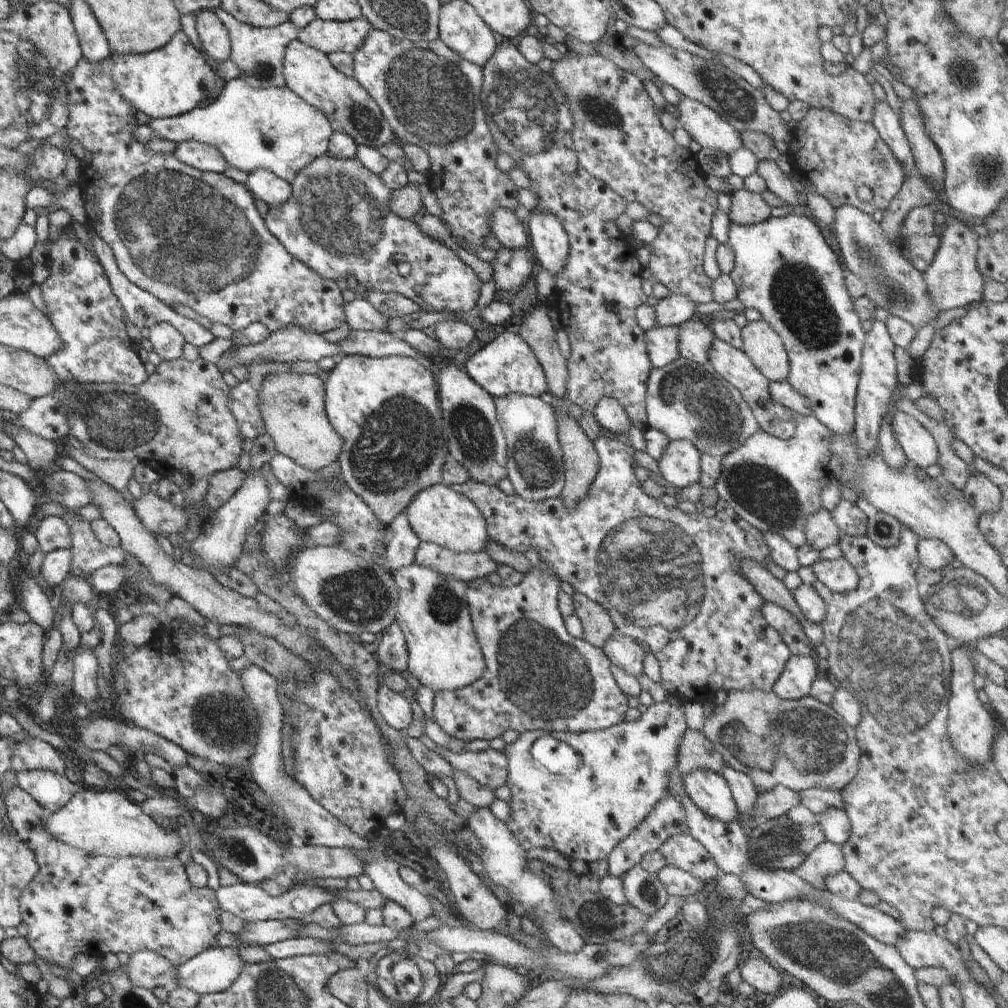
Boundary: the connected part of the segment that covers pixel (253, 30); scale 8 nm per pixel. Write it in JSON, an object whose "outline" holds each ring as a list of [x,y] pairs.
{"outline":[[[221,6],[214,8],[212,12],[222,21],[222,24],[229,32],[231,38],[231,55],[229,59],[240,67],[242,71],[240,77],[243,78],[243,81],[255,89],[283,87],[286,84],[283,73],[285,50],[287,44],[297,39],[297,28],[290,21],[270,28],[241,23]]]}

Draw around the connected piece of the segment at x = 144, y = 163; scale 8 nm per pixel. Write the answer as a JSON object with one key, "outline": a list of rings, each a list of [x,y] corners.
{"outline":[[[110,56],[104,57],[100,62],[91,63],[86,57],[82,57],[78,64],[73,68],[73,72],[69,74],[65,87],[67,88],[67,105],[69,108],[66,130],[64,132],[68,138],[72,138],[81,144],[85,150],[85,159],[81,161],[81,175],[78,180],[79,188],[83,193],[86,214],[89,218],[89,228],[94,230],[102,240],[110,246],[113,252],[117,267],[120,272],[128,278],[132,284],[138,286],[142,290],[149,292],[152,296],[158,298],[169,307],[172,304],[184,304],[188,308],[192,308],[194,312],[208,318],[210,322],[218,322],[224,324],[234,331],[246,328],[252,323],[262,323],[270,332],[275,333],[287,326],[294,325],[298,328],[316,333],[319,335],[326,334],[330,330],[340,328],[347,323],[346,315],[343,311],[344,300],[342,293],[336,285],[336,281],[322,278],[313,270],[310,270],[303,262],[294,258],[282,246],[282,243],[266,228],[265,220],[262,218],[256,205],[254,204],[253,194],[242,183],[237,183],[233,179],[226,177],[224,173],[204,172],[179,161],[174,153],[152,152],[145,144],[142,144],[133,133],[138,126],[135,114],[136,110],[129,105],[125,98],[115,89],[113,78],[111,75],[113,62]]]}

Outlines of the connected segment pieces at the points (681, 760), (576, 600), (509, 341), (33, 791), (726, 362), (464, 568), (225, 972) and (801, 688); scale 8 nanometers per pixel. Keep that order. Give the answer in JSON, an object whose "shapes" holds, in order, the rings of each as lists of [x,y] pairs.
{"shapes":[[[[686,729],[678,747],[677,758],[677,769],[682,775],[692,771],[712,771],[721,775],[725,762],[702,731]]],[[[574,591],[571,597],[575,606],[575,615],[583,626],[582,640],[602,649],[608,639],[618,634],[616,625],[606,609],[584,593]]],[[[504,331],[497,335],[491,342],[469,356],[465,367],[468,376],[493,397],[510,393],[539,397],[549,390],[536,355],[519,333],[514,333],[514,331]]],[[[39,770],[16,774],[17,785],[25,790],[46,811],[60,810],[82,790],[82,784],[74,784],[58,773]]],[[[716,337],[711,342],[708,354],[709,362],[714,370],[739,390],[742,398],[750,406],[762,431],[779,439],[789,439],[794,436],[797,426],[793,412],[788,407],[774,402],[769,391],[769,380],[752,364],[743,350],[737,349]]],[[[424,541],[417,548],[414,563],[430,567],[441,575],[453,576],[465,583],[477,578],[487,578],[498,567],[497,562],[487,552],[458,554]]],[[[214,947],[187,960],[177,969],[178,986],[192,989],[199,995],[219,993],[232,986],[248,964],[234,947]]],[[[792,655],[772,691],[780,698],[796,700],[810,694],[812,683],[818,676],[816,656]]]]}

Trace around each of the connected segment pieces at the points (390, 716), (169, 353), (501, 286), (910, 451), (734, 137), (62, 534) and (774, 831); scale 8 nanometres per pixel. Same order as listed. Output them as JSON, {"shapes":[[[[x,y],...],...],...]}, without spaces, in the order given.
{"shapes":[[[[381,685],[377,690],[377,705],[382,718],[392,728],[406,732],[412,722],[412,708],[406,697]]],[[[167,322],[152,325],[148,340],[163,361],[175,361],[182,357],[182,348],[186,343],[182,334]]],[[[501,247],[496,251],[496,258],[491,261],[495,288],[506,293],[517,293],[531,275],[535,256],[528,247],[510,250]]],[[[896,410],[891,418],[889,425],[894,438],[909,462],[923,470],[935,464],[939,457],[939,450],[928,429],[904,411]]],[[[684,97],[677,104],[680,127],[702,147],[729,155],[743,146],[741,132],[705,104]]],[[[46,516],[40,526],[33,530],[33,534],[39,542],[39,548],[45,553],[70,548],[70,529],[62,517]]],[[[787,816],[767,819],[763,824],[752,828],[750,834],[747,834],[747,839],[755,865],[760,865],[763,869],[786,869],[787,871],[799,867],[820,843],[827,840],[820,823],[817,822],[812,826],[797,825]]]]}

